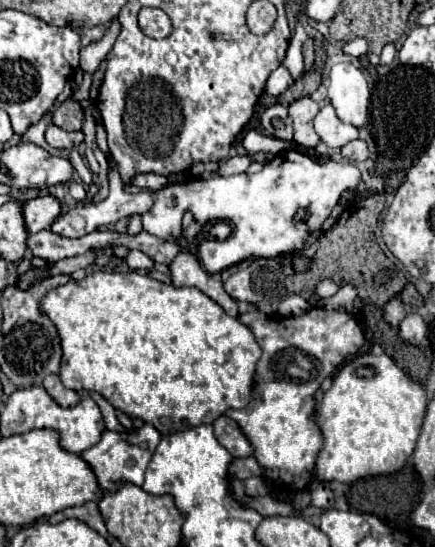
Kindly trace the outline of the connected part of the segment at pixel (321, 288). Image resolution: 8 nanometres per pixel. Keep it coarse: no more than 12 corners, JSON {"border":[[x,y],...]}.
{"border":[[324,279],[316,287],[318,297],[332,297],[338,285]]}

